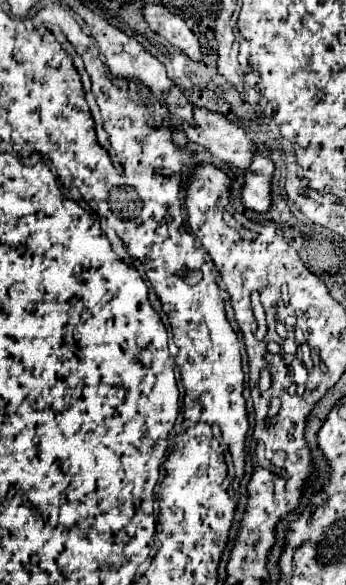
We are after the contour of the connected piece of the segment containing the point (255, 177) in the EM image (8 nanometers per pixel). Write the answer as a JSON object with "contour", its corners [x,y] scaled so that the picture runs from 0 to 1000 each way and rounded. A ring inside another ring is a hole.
{"contour":[[[740,263],[723,291],[711,291],[711,315],[699,325],[699,349],[734,362],[775,362],[786,349],[786,301],[792,280],[780,270]]]}

